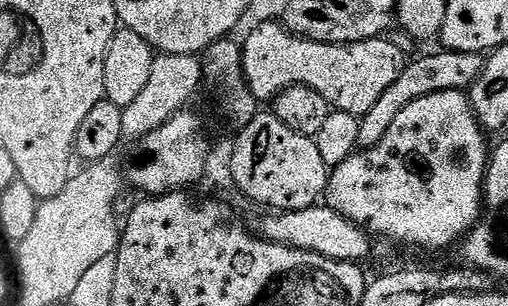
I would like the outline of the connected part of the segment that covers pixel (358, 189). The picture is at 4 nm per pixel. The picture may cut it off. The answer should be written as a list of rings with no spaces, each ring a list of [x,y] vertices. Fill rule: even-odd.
[[[443,92],[442,94],[430,94],[426,98],[418,98],[390,122],[390,130],[386,130],[386,136],[378,142],[378,146],[357,150],[342,166],[331,169],[328,177],[328,191],[326,193],[327,207],[334,209],[342,218],[354,222],[359,228],[369,234],[377,232],[404,248],[421,248],[424,252],[440,252],[448,248],[452,243],[463,241],[464,237],[472,231],[475,224],[480,222],[482,209],[484,208],[484,176],[488,173],[488,162],[490,159],[490,144],[484,141],[485,129],[481,128],[476,115],[472,113],[472,101],[462,92]]]

